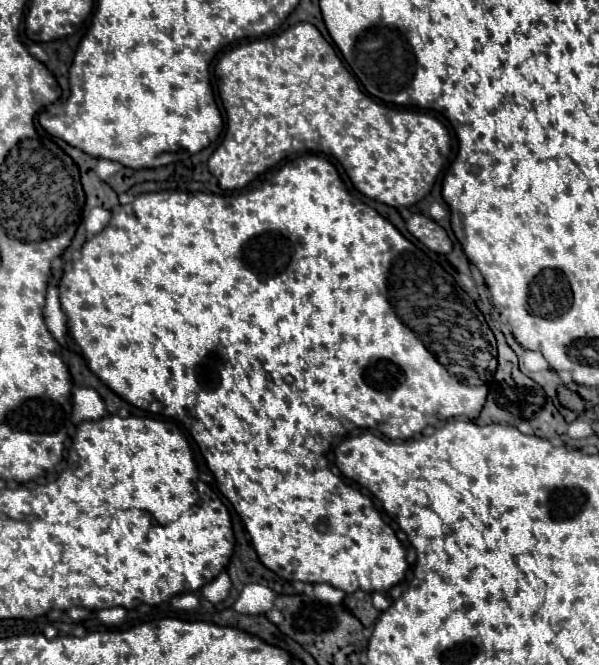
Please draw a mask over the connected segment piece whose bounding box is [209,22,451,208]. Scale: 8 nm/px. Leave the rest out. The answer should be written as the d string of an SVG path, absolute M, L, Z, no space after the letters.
M301 22L293 28L289 28L287 32L283 32L277 38L259 38L259 40L235 46L233 50L229 50L227 54L221 56L221 60L215 66L215 76L217 76L219 96L223 100L223 106L225 106L225 112L227 112L227 132L225 132L223 144L209 158L209 172L219 180L219 186L223 190L245 188L253 178L257 178L261 172L265 172L269 166L273 166L277 162L273 158L279 156L281 152L293 152L295 150L295 152L311 152L311 154L325 154L325 156L331 156L331 152L333 152L333 156L343 164L345 172L349 174L353 186L359 192L363 192L365 196L369 196L377 202L383 202L387 206L395 206L395 208L413 206L415 202L423 200L431 192L437 174L441 172L441 168L445 166L445 162L451 154L451 136L449 136L447 126L441 120L437 120L433 114L423 112L423 110L407 110L407 108L403 110L403 108L391 108L387 104L377 104L373 98L363 94L357 80L347 72L347 68L343 68L343 62L337 56L337 52L333 50L333 46L321 36L321 32L313 24L307 24L307 22Z

